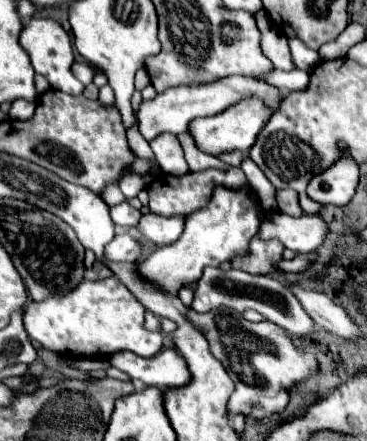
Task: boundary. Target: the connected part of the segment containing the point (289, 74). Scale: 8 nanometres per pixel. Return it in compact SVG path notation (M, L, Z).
M274 69L274 71L270 71L270 73L260 76L258 79L266 81L266 83L270 83L270 85L276 85L278 89L290 93L290 91L294 91L294 89L306 87L308 73L306 73L306 71L300 71L300 69L292 69L292 71Z

